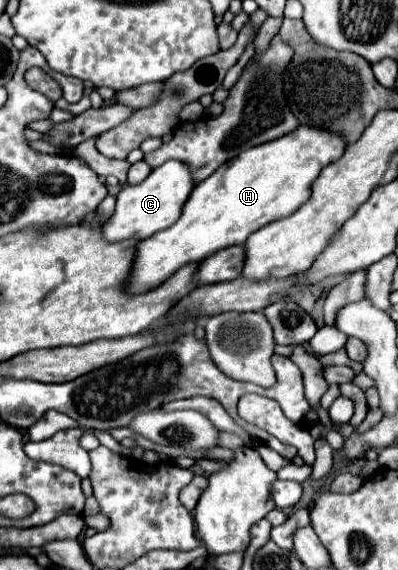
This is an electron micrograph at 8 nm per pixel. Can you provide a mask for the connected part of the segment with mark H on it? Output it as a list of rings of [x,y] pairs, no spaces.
[[[299,125],[289,135],[261,147],[251,147],[233,161],[223,163],[211,177],[195,185],[183,207],[183,215],[173,227],[139,243],[127,291],[145,293],[167,281],[179,267],[203,261],[225,247],[245,243],[265,223],[291,215],[309,199],[311,185],[321,169],[337,161],[345,153],[345,147],[347,139],[335,131]]]

